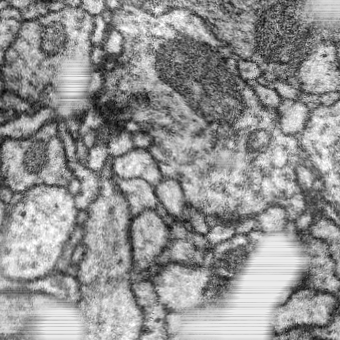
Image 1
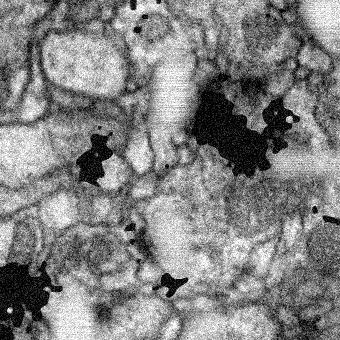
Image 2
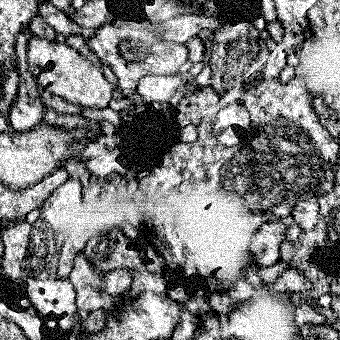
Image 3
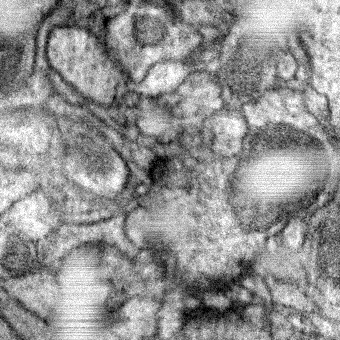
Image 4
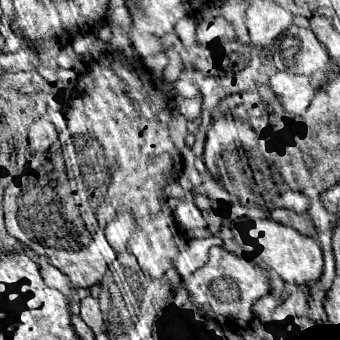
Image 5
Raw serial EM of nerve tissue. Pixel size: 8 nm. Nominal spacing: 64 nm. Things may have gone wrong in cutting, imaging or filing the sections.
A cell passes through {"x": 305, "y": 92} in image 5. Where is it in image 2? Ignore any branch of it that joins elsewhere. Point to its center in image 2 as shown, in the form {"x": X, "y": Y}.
{"x": 60, "y": 211}

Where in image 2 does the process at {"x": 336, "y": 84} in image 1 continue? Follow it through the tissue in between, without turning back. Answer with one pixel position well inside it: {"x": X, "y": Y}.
{"x": 309, "y": 291}

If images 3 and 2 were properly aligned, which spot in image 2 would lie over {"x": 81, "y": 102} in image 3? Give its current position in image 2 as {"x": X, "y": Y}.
{"x": 90, "y": 96}

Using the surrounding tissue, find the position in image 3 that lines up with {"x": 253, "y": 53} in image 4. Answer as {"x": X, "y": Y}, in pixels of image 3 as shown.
{"x": 241, "y": 59}

